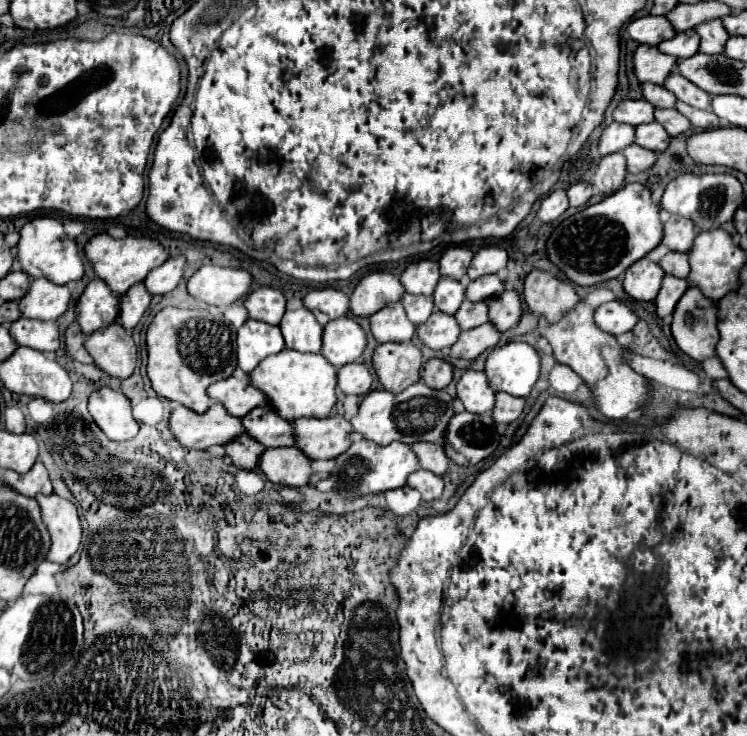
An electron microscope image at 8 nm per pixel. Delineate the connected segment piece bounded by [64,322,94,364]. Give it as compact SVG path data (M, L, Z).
M72 322L66 332L64 332L64 342L66 342L66 354L72 360L78 360L82 364L94 364L92 356L84 350L84 334L78 326L78 322Z

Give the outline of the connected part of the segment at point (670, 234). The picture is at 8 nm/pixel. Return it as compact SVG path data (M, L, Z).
M670 216L664 222L662 242L674 252L688 252L692 248L694 236L696 236L696 228L694 228L694 222L688 218Z

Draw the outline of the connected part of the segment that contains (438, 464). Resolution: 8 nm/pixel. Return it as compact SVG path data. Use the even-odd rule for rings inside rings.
M416 442L416 444L412 444L412 452L418 456L420 468L430 470L438 476L442 476L448 470L450 460L444 454L442 442Z

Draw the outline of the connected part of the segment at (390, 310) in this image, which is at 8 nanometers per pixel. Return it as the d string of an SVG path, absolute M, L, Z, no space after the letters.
M392 302L370 316L370 330L374 338L382 342L408 342L412 340L416 326L406 318L400 302Z

